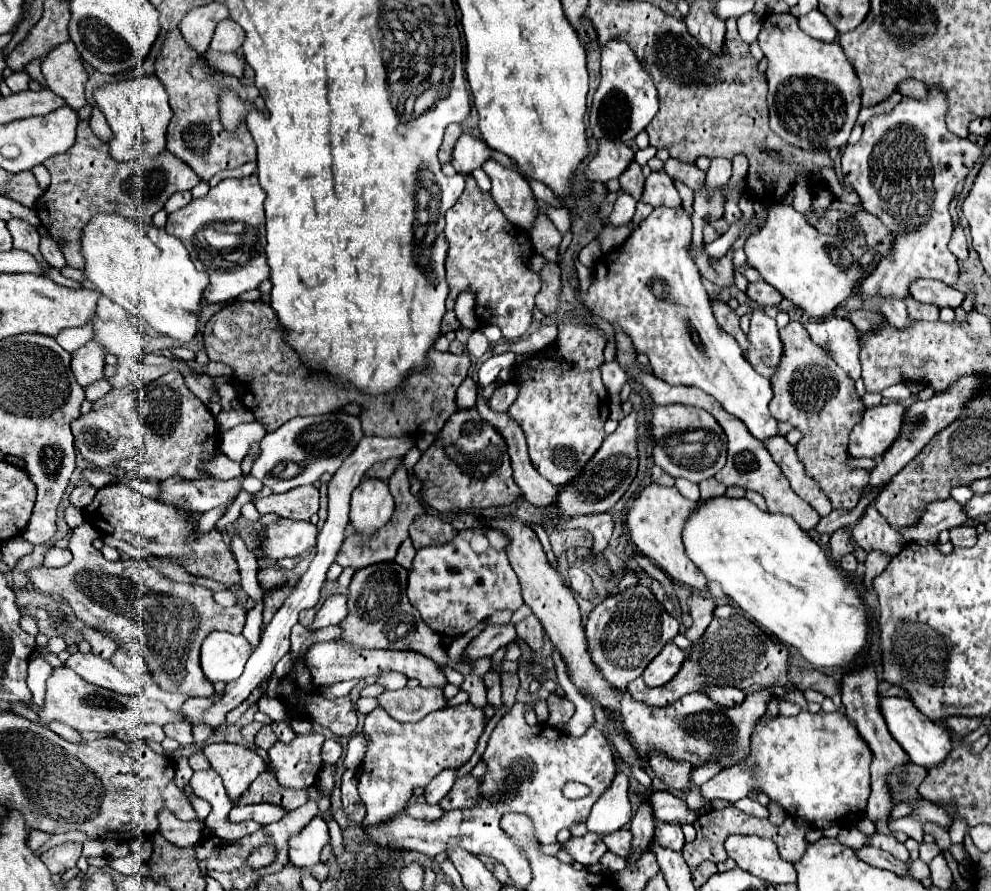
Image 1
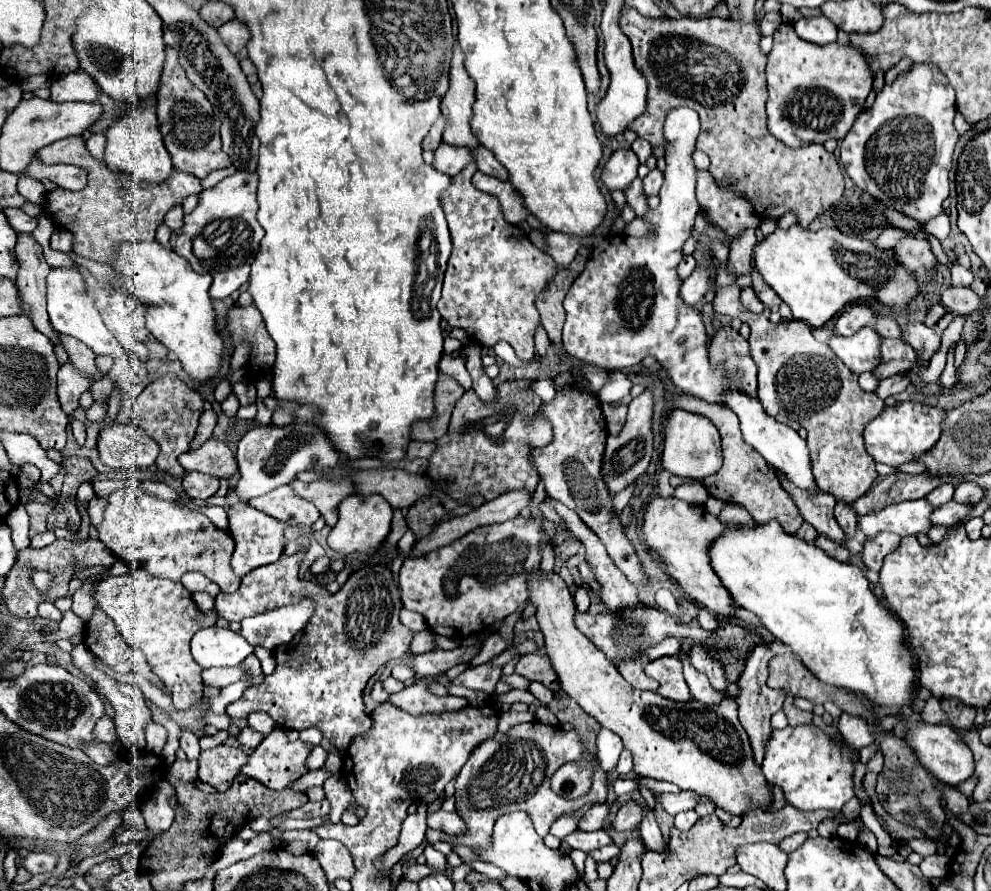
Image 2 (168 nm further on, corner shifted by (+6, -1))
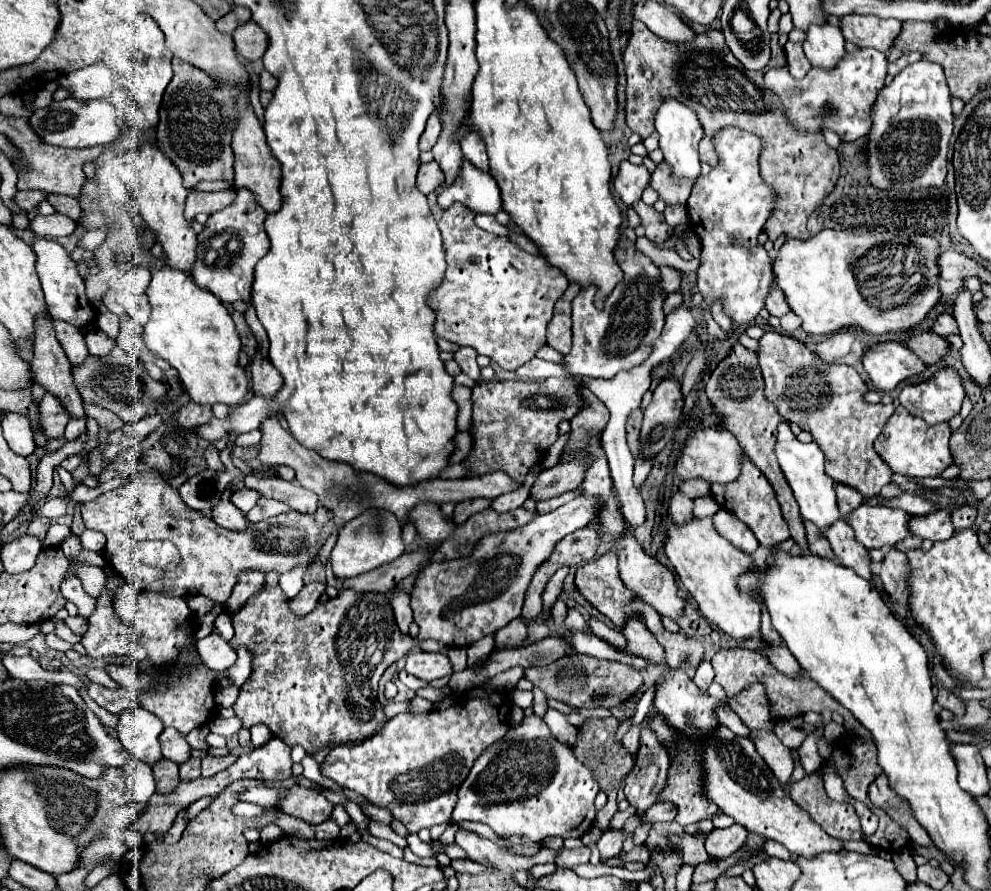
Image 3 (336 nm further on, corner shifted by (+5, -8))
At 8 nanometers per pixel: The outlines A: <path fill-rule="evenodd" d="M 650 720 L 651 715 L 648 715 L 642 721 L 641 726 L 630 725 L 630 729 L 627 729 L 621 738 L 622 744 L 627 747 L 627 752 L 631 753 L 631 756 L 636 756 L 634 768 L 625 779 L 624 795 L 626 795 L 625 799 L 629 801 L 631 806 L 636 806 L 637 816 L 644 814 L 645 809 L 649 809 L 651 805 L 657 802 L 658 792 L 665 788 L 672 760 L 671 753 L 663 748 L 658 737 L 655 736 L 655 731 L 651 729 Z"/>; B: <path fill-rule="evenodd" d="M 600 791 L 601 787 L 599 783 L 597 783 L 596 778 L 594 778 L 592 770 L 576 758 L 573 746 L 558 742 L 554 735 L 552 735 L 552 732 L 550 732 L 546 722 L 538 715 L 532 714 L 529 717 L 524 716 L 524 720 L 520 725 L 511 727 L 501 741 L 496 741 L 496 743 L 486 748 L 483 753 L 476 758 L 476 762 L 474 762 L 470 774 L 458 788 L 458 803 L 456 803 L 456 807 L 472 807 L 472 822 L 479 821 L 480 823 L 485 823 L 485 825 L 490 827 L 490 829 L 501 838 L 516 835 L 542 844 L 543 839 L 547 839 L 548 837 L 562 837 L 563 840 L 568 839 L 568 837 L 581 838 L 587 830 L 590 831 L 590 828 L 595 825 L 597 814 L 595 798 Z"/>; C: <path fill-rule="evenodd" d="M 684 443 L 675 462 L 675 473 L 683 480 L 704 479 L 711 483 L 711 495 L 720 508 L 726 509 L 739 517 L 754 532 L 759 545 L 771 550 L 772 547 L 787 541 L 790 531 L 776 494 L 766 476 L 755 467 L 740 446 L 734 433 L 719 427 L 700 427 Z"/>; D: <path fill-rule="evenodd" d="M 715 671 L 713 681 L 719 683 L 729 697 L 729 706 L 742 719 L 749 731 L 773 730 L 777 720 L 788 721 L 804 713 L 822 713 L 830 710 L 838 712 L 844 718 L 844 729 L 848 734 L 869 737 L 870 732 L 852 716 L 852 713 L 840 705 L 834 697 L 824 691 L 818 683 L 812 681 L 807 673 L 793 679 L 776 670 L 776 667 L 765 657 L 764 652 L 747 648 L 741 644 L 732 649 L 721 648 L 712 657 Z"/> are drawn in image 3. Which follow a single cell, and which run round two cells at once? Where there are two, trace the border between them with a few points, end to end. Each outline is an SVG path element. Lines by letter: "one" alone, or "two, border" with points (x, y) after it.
A: two, border (641, 726), (638, 741), (636, 755)
B: one
C: two, border (744, 455), (741, 461), (740, 473), (734, 480), (724, 483), (713, 482), (711, 484)
D: two, border (729, 698), (757, 681), (765, 690), (769, 711), (776, 720)

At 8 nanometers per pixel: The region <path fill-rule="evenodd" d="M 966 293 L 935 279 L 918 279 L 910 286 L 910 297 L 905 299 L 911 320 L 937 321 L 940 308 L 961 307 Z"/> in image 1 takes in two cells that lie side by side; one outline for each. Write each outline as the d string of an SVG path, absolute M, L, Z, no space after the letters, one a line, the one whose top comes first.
M918 279L910 286L910 297L920 303L935 304L939 308L952 310L961 307L966 293L935 279Z
M908 297L905 299L911 320L914 321L937 321L940 316L940 308L935 304L920 303Z

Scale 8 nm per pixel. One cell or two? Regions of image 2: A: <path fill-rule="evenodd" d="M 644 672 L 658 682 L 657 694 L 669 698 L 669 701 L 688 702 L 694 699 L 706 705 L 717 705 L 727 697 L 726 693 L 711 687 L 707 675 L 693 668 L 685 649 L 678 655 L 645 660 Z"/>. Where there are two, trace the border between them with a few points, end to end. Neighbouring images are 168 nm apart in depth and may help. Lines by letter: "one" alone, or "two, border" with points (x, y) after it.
A: two, border (678, 655), (684, 682), (693, 698)

